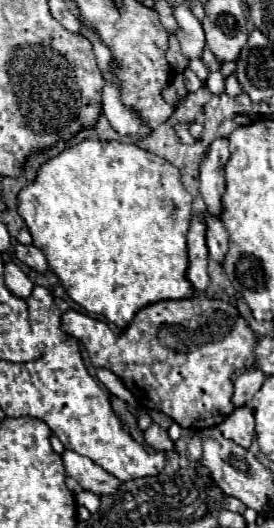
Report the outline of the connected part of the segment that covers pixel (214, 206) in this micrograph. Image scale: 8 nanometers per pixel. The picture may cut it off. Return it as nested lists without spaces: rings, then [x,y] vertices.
[[[215,138],[209,146],[209,152],[205,152],[205,160],[201,160],[199,168],[199,182],[201,182],[201,196],[207,204],[209,214],[221,214],[221,196],[225,190],[223,170],[229,160],[229,140],[227,138]]]

